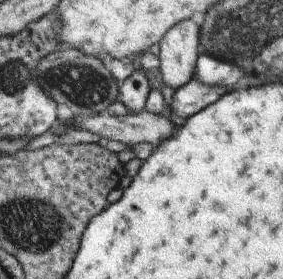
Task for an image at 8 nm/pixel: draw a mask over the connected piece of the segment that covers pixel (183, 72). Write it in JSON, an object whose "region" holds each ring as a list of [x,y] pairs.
{"region":[[[192,21],[174,25],[160,44],[160,66],[163,85],[178,91],[185,83],[194,80],[196,61],[200,57],[200,27]]]}

